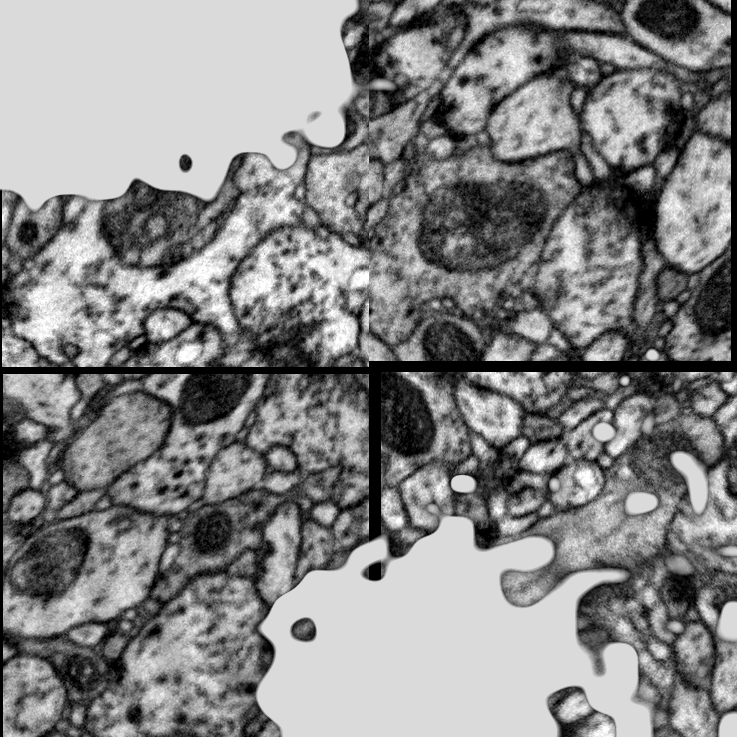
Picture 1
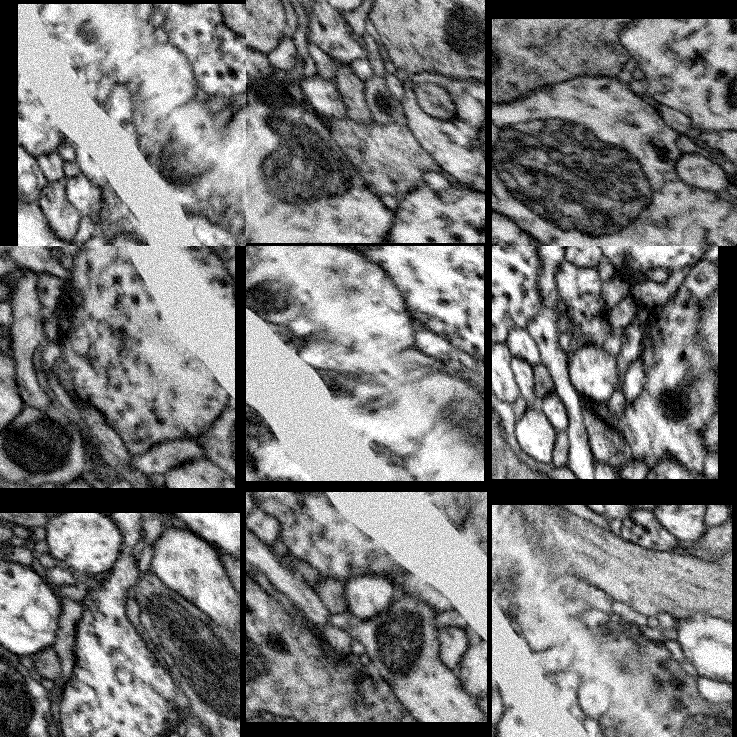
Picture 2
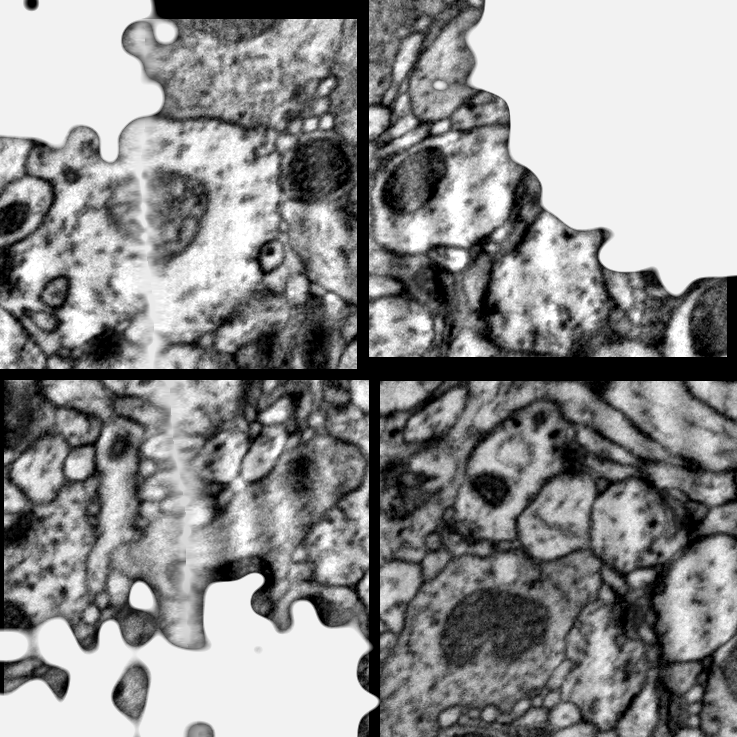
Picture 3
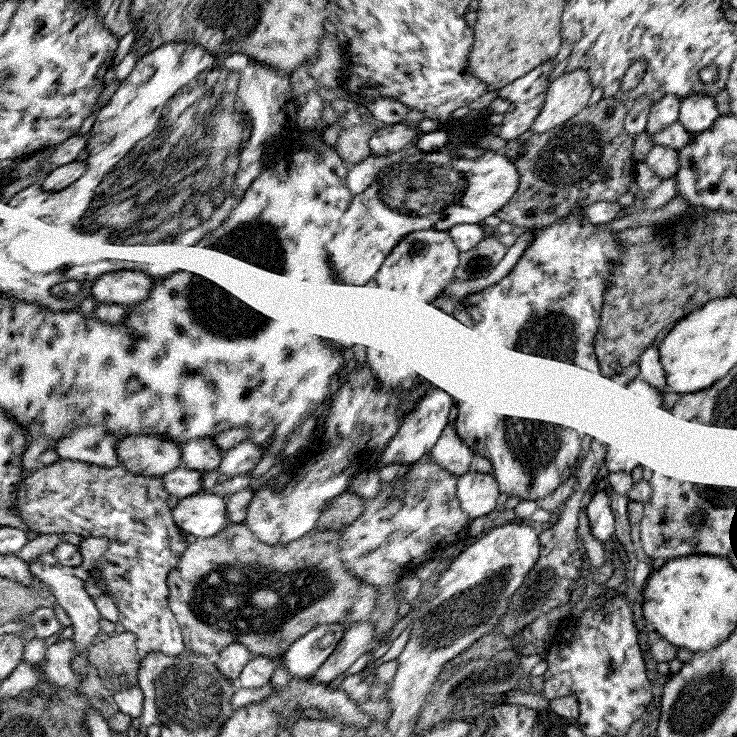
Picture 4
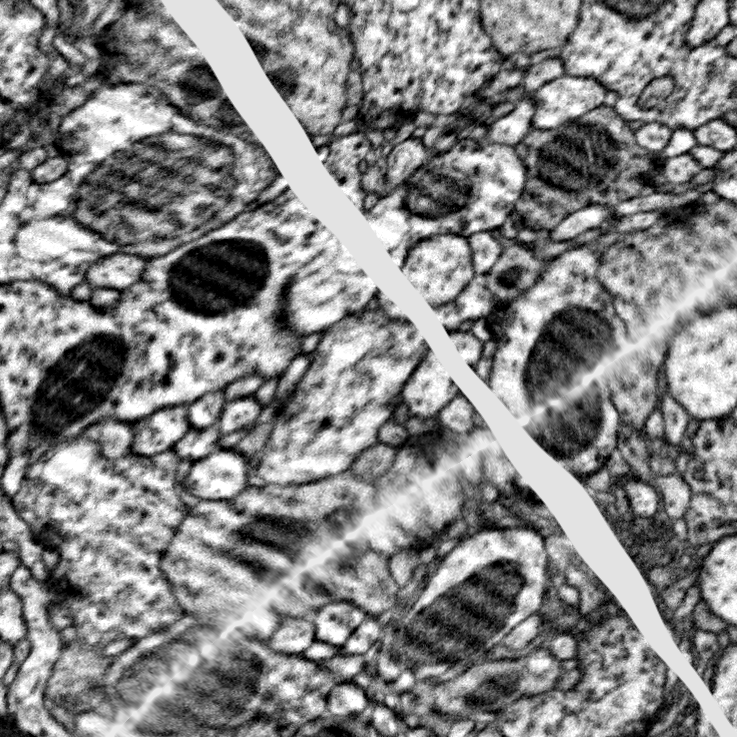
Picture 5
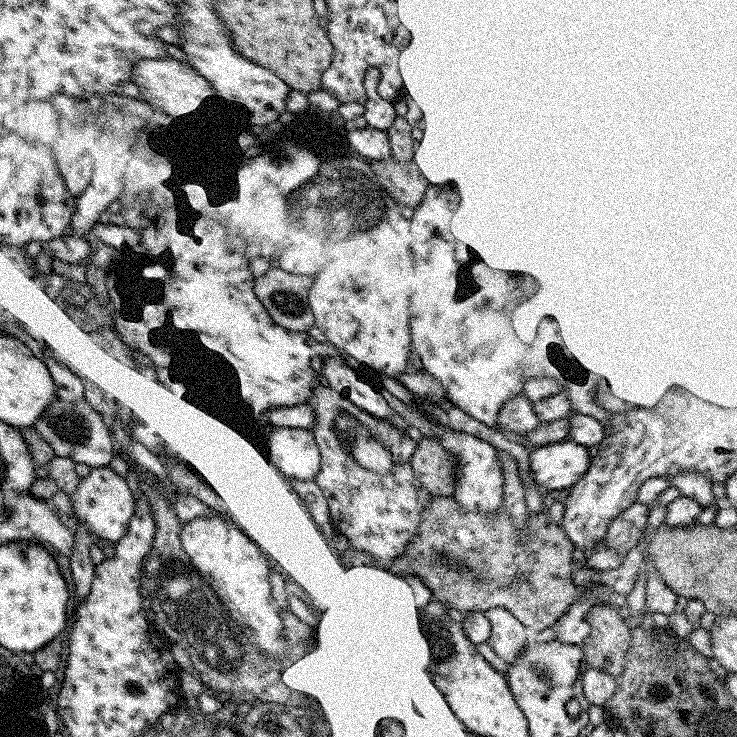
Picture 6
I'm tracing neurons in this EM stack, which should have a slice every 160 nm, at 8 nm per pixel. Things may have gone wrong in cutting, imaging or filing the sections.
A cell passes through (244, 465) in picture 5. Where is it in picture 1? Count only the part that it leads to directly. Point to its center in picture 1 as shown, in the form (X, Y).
(577, 481)

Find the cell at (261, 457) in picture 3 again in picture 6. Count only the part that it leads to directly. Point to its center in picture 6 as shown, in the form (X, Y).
(517, 414)

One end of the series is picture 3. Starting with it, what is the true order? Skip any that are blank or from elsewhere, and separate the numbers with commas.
3, 1, 2, 6, 4, 5

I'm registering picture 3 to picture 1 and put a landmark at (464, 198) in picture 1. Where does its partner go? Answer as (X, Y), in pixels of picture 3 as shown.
(491, 609)

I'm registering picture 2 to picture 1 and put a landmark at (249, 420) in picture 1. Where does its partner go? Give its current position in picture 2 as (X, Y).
(147, 18)

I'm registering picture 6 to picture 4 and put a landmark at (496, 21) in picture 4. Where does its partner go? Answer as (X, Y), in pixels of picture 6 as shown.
(292, 10)

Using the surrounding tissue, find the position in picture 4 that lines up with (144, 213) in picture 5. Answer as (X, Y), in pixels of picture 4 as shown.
(159, 200)

